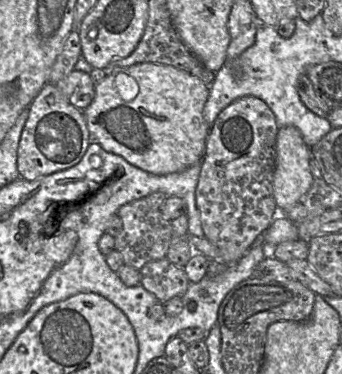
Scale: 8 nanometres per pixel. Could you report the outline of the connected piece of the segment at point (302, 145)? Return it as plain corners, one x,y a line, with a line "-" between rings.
294,126
279,128
276,139
276,161
273,193
280,212
294,206
311,188
312,151

